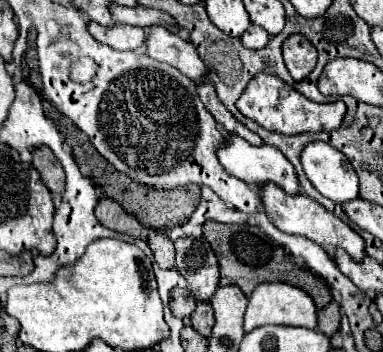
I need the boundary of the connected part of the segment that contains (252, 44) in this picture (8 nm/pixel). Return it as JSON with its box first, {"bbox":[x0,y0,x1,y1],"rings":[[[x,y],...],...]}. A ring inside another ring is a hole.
{"bbox":[240,24,270,50],"rings":[[[250,24],[250,28],[240,36],[240,40],[242,40],[242,44],[244,44],[246,48],[260,50],[260,48],[264,48],[264,46],[268,44],[270,36],[268,36],[268,32],[264,32],[264,28]]]}

